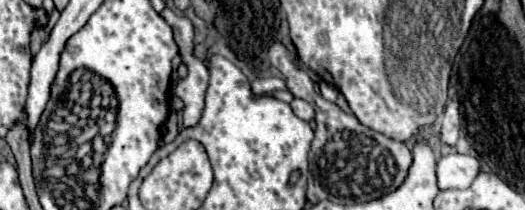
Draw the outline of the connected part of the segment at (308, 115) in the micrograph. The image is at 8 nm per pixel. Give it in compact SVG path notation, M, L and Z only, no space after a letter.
M292 99L290 107L292 107L294 115L296 115L296 117L300 117L300 119L304 119L304 121L310 121L310 119L314 117L312 107L310 107L306 101L302 101L302 99Z

